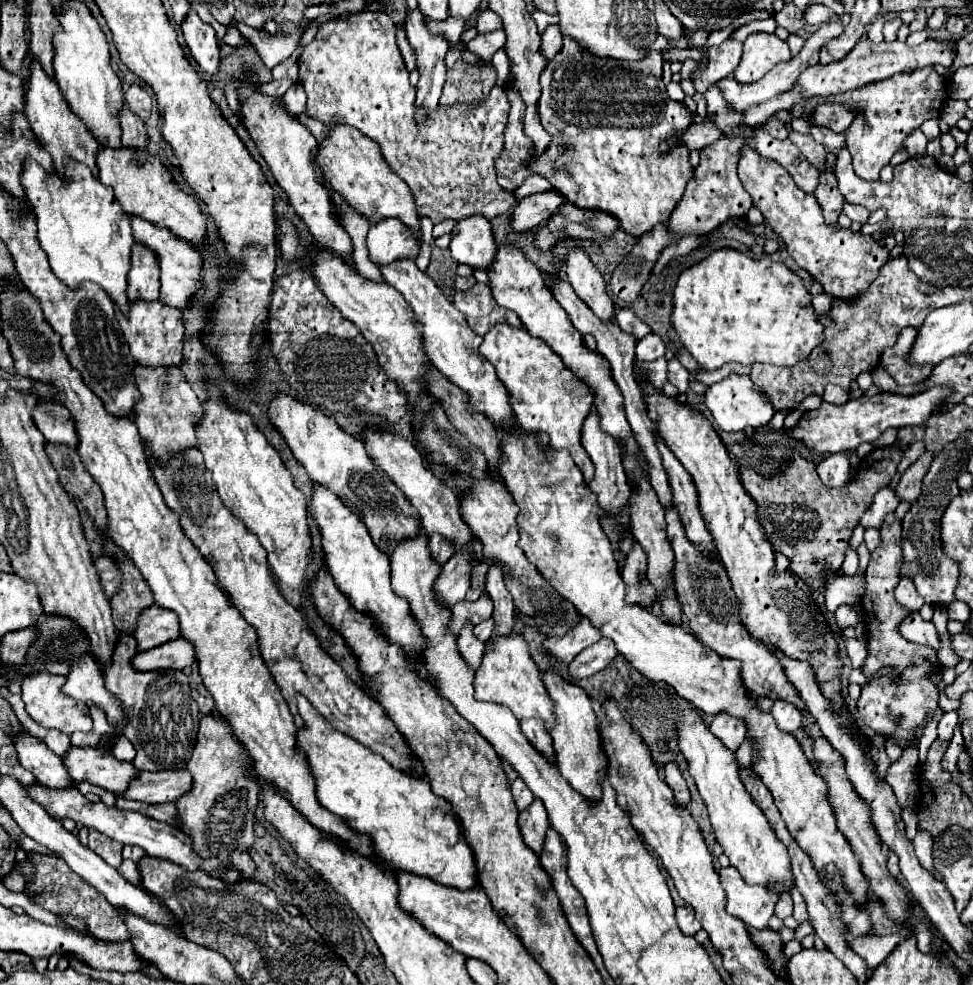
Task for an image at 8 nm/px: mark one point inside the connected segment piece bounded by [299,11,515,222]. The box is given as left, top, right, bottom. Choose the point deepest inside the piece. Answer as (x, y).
(359, 75)

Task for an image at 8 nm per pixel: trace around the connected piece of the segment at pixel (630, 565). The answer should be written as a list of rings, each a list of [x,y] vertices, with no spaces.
[[[635,544],[627,556],[627,562],[623,568],[623,580],[627,586],[639,586],[645,580],[645,572],[647,572],[647,556],[643,548]]]

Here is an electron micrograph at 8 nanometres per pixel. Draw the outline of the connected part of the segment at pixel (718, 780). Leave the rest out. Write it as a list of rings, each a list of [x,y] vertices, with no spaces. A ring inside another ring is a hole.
[[[695,712],[685,714],[683,722],[677,724],[677,732],[679,748],[689,762],[689,774],[693,776],[699,794],[709,810],[715,840],[723,846],[727,858],[731,860],[731,866],[739,870],[747,884],[761,884],[773,892],[777,890],[777,886],[783,886],[781,892],[789,892],[791,882],[795,880],[791,872],[791,858],[787,854],[787,848],[777,840],[761,808],[745,790],[739,778],[735,752],[725,750],[725,744],[709,732],[709,728]]]

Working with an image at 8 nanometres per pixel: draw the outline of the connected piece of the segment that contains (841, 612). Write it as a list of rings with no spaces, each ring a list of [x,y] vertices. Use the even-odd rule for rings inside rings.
[[[843,604],[843,606],[837,608],[835,618],[837,618],[837,626],[839,626],[841,632],[843,632],[843,628],[847,628],[847,626],[855,626],[855,624],[859,622],[859,620],[857,620],[857,612],[855,612],[855,608],[853,608],[853,606],[847,606],[847,604]]]

